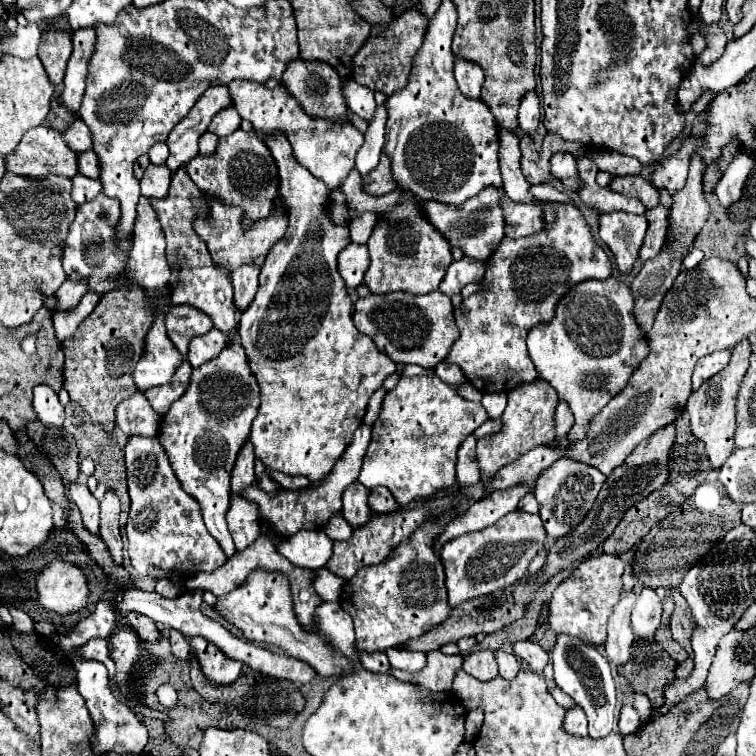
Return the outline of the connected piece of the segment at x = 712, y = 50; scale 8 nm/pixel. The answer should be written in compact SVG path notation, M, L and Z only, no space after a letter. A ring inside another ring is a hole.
M711 25L705 31L705 37L707 37L707 49L701 53L699 61L703 65L709 65L709 63L717 61L723 55L725 45L727 45L727 37L725 37L725 33L723 33L723 29L719 25Z

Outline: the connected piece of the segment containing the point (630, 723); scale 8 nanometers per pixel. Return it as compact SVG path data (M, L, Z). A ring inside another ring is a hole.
M623 705L619 713L619 731L623 735L631 735L639 727L639 715L631 705Z

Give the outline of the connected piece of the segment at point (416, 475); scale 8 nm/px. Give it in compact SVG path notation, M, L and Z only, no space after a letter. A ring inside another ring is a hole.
M435 375L401 377L381 405L373 435L363 459L359 481L367 487L387 487L399 505L427 499L439 489L455 485L457 449L481 423L489 419L481 403L463 399Z

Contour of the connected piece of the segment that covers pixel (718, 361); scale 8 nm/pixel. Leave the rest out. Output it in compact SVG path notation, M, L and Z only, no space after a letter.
M727 349L725 351L715 351L715 353L703 357L693 371L693 391L697 391L697 387L701 387L701 383L705 379L711 379L715 373L725 369L727 363L729 363L729 357L731 357L731 353Z

